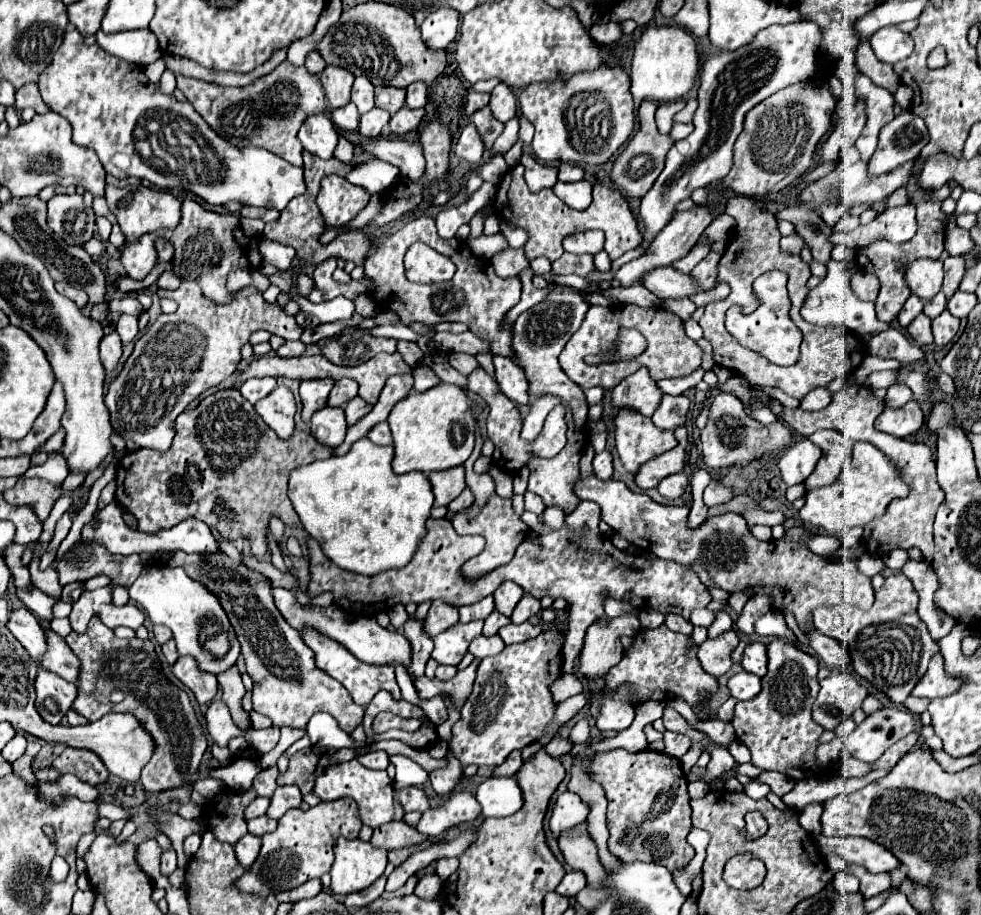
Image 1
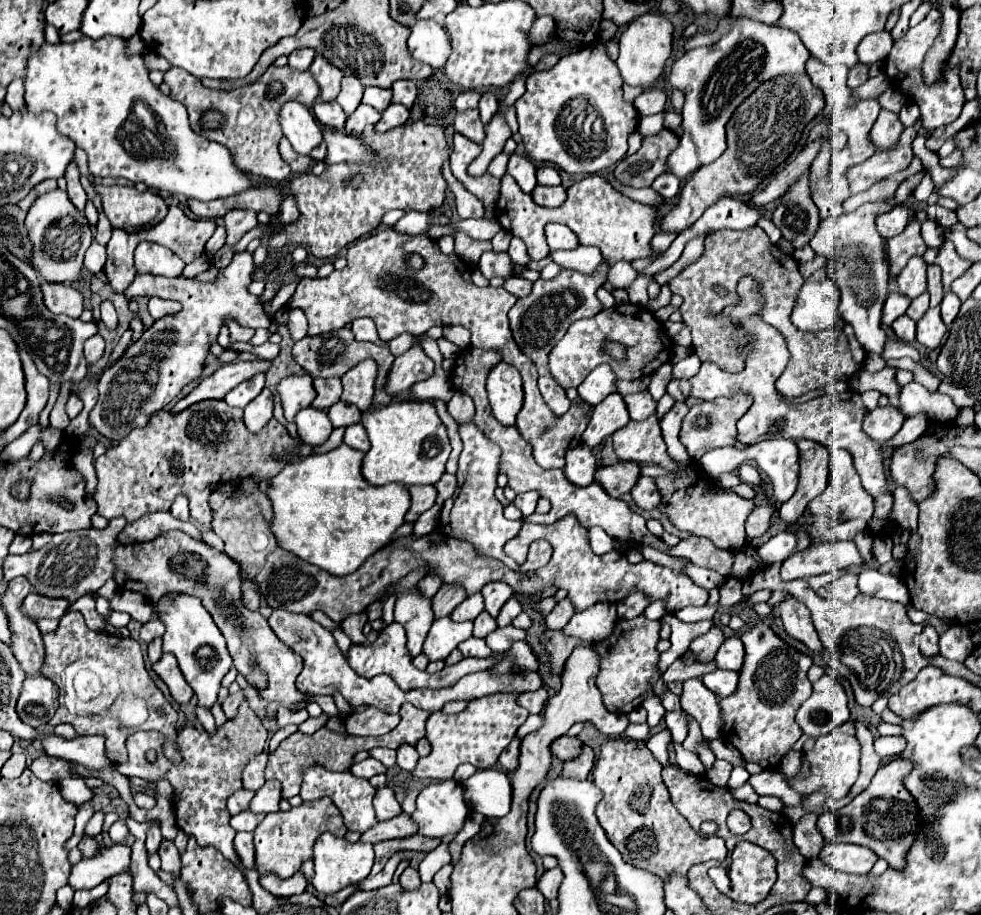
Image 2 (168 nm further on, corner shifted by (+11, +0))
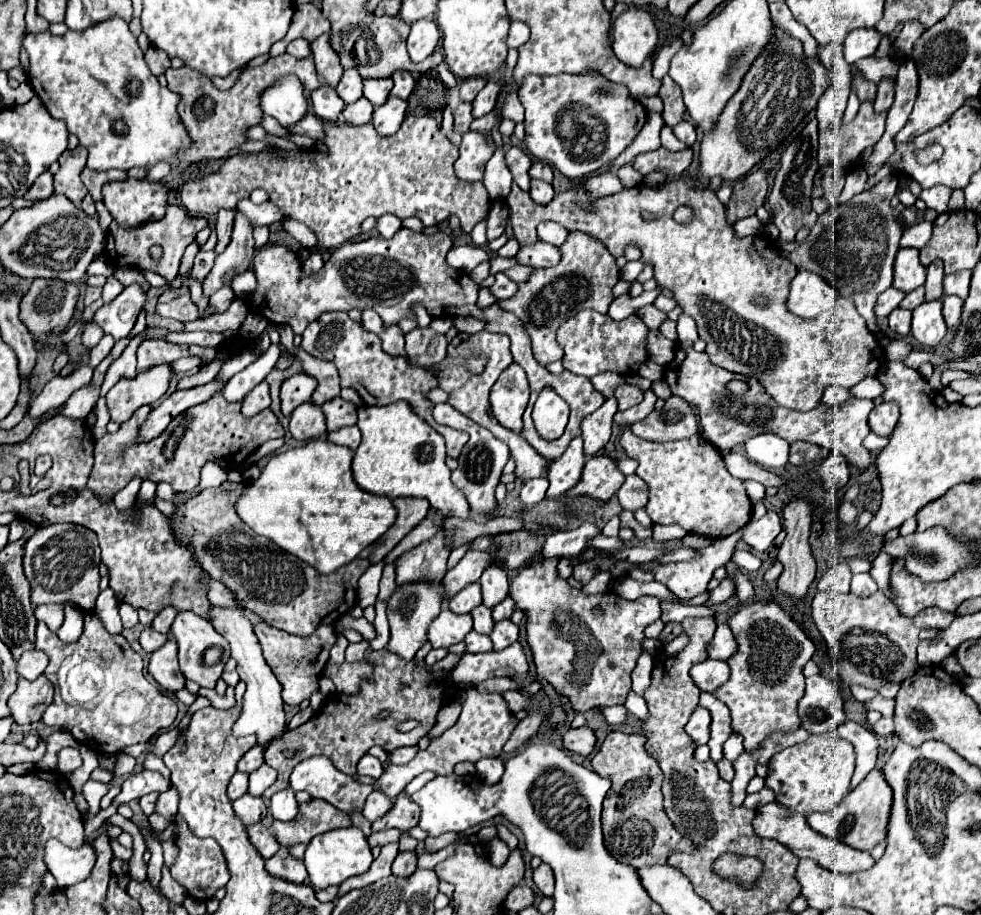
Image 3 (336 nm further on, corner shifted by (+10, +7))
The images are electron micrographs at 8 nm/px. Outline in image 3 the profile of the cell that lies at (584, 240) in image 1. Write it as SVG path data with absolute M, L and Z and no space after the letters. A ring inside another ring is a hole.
M547 220L547 222L541 222L541 226L537 226L539 240L555 244L555 246L561 246L567 240L567 234L569 230L565 230L565 226L559 226L557 222Z

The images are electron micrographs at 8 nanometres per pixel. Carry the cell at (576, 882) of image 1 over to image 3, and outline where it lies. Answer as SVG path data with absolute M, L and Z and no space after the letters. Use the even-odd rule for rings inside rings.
M541 864L535 872L533 872L533 880L537 884L537 888L541 890L543 896L553 896L553 888L555 888L555 876L553 876L553 868L549 864Z

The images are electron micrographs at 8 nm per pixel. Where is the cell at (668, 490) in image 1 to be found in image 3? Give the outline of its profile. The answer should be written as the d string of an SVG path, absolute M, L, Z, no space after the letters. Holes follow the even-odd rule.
M637 474L627 476L623 486L617 492L617 498L619 498L623 510L631 510L631 512L635 512L639 508L645 508L647 496L649 496L649 486Z

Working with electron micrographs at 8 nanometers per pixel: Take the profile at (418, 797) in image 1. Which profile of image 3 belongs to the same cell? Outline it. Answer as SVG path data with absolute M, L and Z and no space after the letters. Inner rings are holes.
M373 790L369 796L367 796L367 802L365 802L365 808L363 808L363 816L369 820L369 822L375 822L377 818L385 816L393 806L393 800L389 796L385 796L381 790Z

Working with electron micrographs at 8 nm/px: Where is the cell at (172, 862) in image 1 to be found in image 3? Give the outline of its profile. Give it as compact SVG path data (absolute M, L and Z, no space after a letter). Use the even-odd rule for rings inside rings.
M167 790L159 794L155 804L155 814L159 816L175 816L177 814L177 790Z

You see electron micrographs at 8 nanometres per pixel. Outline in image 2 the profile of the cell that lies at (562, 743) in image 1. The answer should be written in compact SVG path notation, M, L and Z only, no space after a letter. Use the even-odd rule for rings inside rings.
M562 735L552 743L552 753L562 759L562 761L570 761L576 759L582 753L582 741L578 737L568 737Z

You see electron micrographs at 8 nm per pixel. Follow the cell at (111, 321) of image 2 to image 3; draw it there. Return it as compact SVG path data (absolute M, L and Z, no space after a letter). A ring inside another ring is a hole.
M109 276L109 278L107 278L107 284L103 286L103 302L105 302L105 304L113 302L121 292L123 292L123 284L117 282L113 276Z

